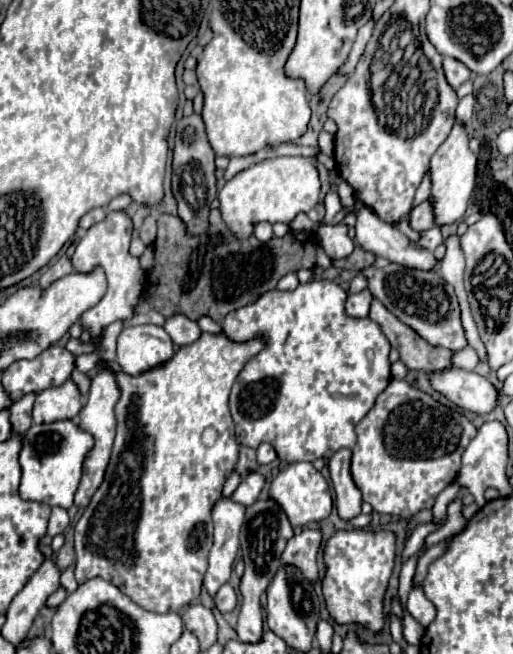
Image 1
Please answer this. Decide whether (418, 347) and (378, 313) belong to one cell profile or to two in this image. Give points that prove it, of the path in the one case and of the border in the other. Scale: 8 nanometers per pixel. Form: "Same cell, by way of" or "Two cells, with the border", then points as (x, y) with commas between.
Same cell, by way of (402, 329)

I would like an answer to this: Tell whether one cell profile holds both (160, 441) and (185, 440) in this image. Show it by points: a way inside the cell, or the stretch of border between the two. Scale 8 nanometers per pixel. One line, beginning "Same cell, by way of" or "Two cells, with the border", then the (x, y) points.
Same cell, by way of (173, 435)

